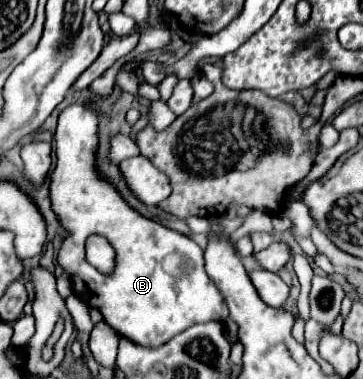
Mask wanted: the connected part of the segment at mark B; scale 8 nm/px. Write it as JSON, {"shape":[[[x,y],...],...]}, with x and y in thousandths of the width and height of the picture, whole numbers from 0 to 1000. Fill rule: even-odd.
{"shape":[[[193,277],[182,282],[160,309],[160,335],[149,351],[154,377],[154,446],[143,451],[143,483],[138,483],[138,525],[143,551],[160,562],[171,594],[193,609],[193,620],[176,631],[171,657],[160,668],[160,694],[193,720],[198,752],[215,784],[231,789],[248,810],[275,815],[287,831],[287,847],[309,863],[331,887],[353,892],[391,916],[441,916],[457,900],[468,900],[479,884],[501,879],[507,868],[529,863],[534,852],[567,852],[567,847],[623,847],[628,810],[612,784],[612,773],[595,763],[595,752],[579,741],[579,731],[562,715],[562,678],[556,657],[512,620],[485,615],[474,604],[457,604],[369,551],[358,551],[325,504],[314,504],[292,478],[264,472],[259,446],[259,398],[270,383],[270,309],[231,277]],[[242,541],[242,562],[220,562]],[[242,620],[287,620],[309,652],[320,657],[320,710],[303,731],[270,720],[253,699],[242,699],[231,683],[231,641]]]}

